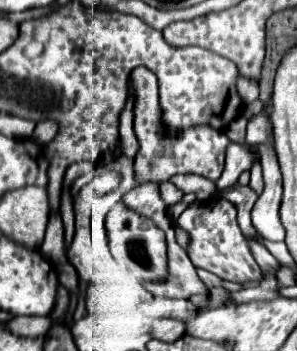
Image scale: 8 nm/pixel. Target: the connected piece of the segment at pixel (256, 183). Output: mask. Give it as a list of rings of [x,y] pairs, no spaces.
[[[254,164],[252,168],[250,168],[250,172],[252,172],[252,180],[250,180],[250,188],[254,190],[254,192],[262,192],[264,190],[264,182],[262,182],[262,168],[260,168],[260,164]]]

